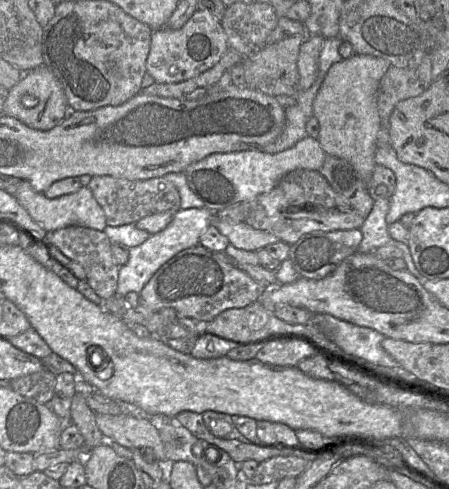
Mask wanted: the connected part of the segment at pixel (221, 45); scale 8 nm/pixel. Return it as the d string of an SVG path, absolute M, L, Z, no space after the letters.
M196 9L182 28L172 30L162 27L152 32L146 73L158 84L180 83L212 68L228 48L220 22L208 11Z

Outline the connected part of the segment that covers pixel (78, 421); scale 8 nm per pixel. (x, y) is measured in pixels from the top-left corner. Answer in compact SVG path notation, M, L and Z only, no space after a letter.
M79 393L71 399L70 416L71 422L77 426L84 437L84 445L94 449L102 444L103 434L96 424L96 413L91 410Z

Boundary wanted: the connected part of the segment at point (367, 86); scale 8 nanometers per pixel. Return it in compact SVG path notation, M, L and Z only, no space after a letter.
M353 54L330 67L313 102L313 116L319 121L317 139L321 147L327 155L350 163L366 187L376 166L375 152L380 130L378 88L390 66L383 58Z

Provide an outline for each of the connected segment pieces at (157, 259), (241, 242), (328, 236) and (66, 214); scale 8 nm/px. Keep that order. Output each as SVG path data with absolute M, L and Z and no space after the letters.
M206 207L179 209L165 229L150 235L141 245L129 248L127 263L119 267L116 293L120 296L125 296L129 292L140 293L162 265L181 251L198 246L201 236L211 225L212 212Z
M213 216L213 225L229 239L231 245L247 251L259 251L269 244L276 243L279 238L269 232L254 229L245 223L227 223Z
M361 229L314 231L290 247L289 258L300 277L319 280L332 273L348 256L358 251Z
M21 181L21 184L14 185L16 191L12 196L14 196L18 203L28 212L30 217L47 232L69 226L83 226L103 231L107 226L105 213L88 186L82 187L73 194L50 199L45 197L43 193L32 189L26 182Z

